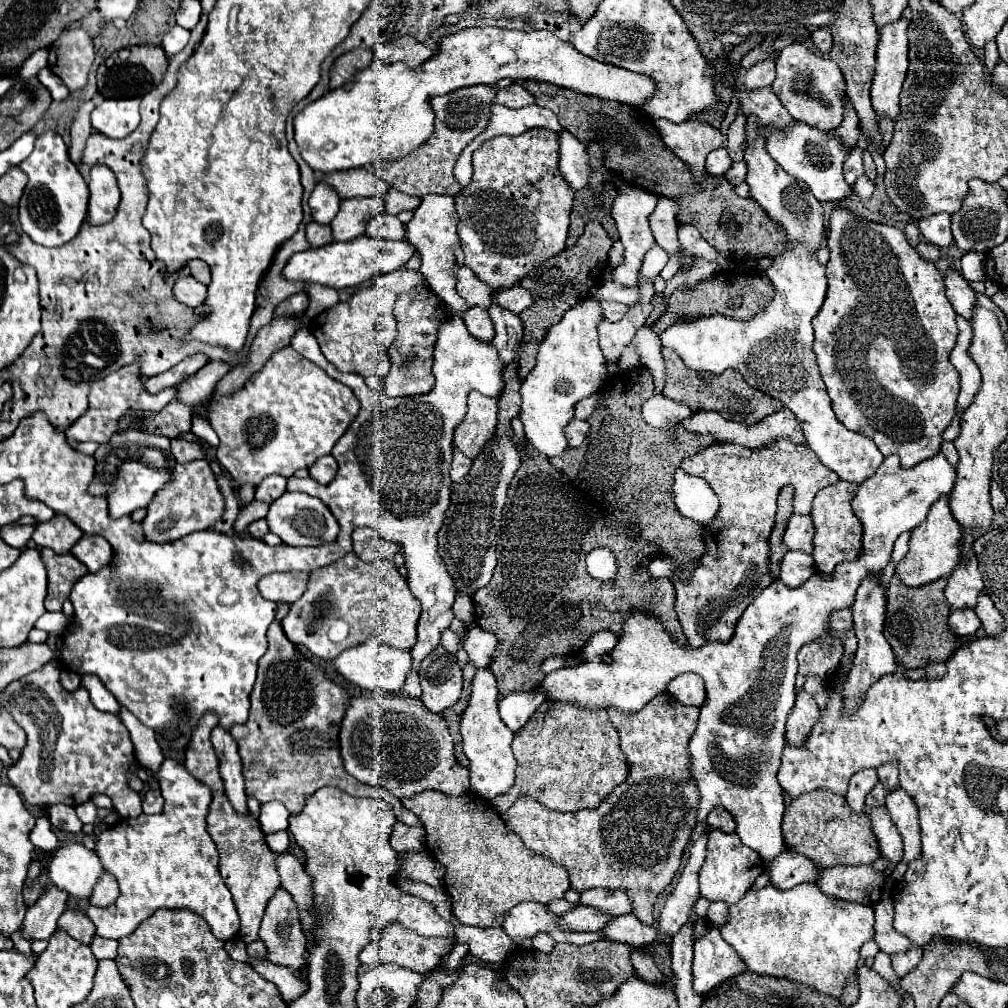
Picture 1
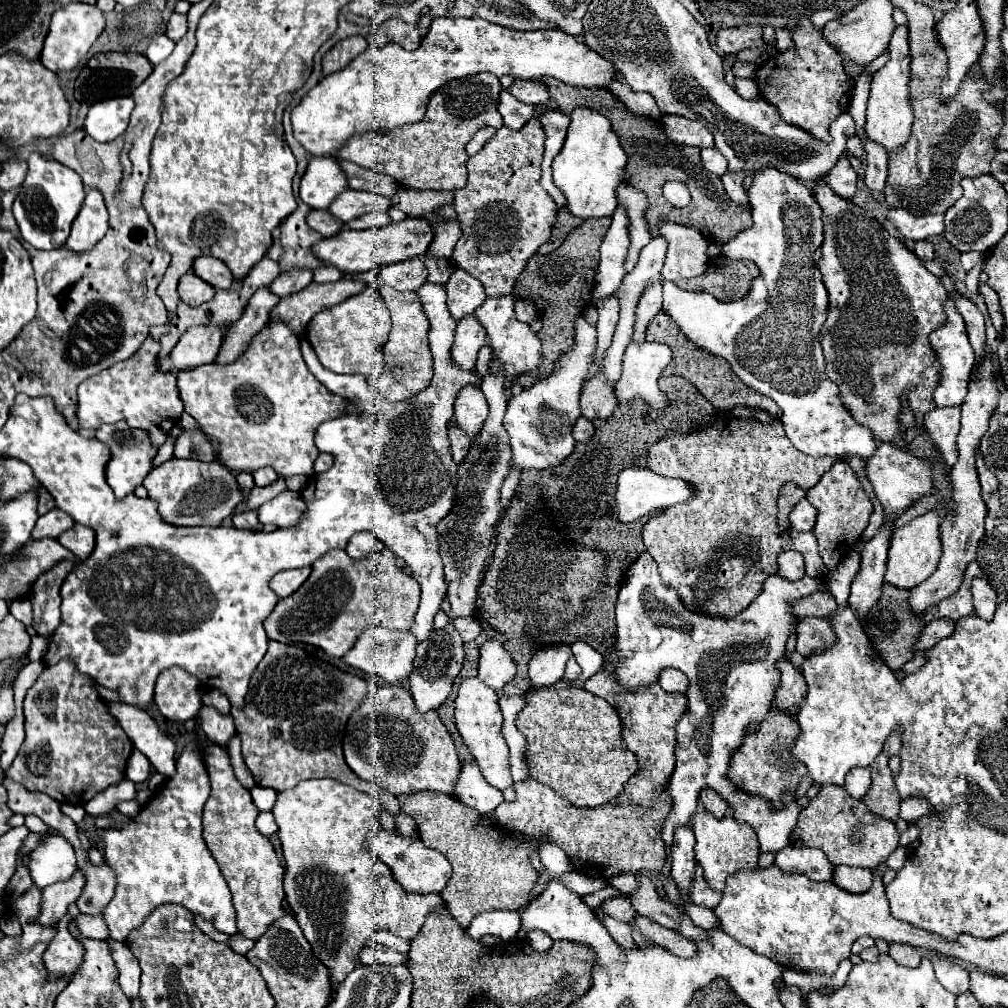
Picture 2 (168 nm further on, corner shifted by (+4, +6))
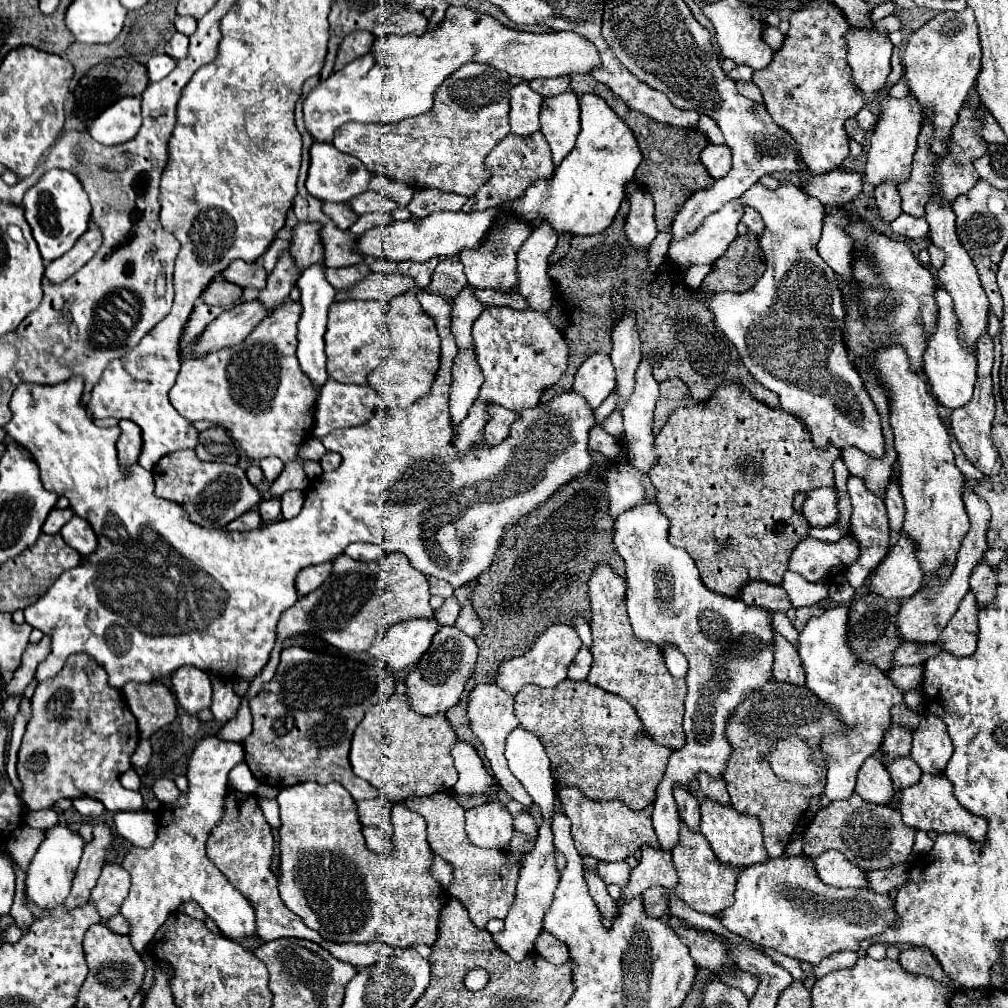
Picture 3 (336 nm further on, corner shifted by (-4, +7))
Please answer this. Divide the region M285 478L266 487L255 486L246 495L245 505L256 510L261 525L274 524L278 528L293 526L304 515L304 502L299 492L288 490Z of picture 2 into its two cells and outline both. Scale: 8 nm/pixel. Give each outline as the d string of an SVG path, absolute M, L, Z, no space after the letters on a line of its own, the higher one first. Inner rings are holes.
M279 476L278 480L267 485L266 487L255 486L251 489L250 493L246 495L246 500L244 500L245 505L249 510L258 509L263 503L271 501L271 499L277 497L283 493L283 491L288 491L287 485L285 485L285 478Z
M283 491L256 509L261 525L274 524L278 528L293 526L304 515L304 502L299 492Z

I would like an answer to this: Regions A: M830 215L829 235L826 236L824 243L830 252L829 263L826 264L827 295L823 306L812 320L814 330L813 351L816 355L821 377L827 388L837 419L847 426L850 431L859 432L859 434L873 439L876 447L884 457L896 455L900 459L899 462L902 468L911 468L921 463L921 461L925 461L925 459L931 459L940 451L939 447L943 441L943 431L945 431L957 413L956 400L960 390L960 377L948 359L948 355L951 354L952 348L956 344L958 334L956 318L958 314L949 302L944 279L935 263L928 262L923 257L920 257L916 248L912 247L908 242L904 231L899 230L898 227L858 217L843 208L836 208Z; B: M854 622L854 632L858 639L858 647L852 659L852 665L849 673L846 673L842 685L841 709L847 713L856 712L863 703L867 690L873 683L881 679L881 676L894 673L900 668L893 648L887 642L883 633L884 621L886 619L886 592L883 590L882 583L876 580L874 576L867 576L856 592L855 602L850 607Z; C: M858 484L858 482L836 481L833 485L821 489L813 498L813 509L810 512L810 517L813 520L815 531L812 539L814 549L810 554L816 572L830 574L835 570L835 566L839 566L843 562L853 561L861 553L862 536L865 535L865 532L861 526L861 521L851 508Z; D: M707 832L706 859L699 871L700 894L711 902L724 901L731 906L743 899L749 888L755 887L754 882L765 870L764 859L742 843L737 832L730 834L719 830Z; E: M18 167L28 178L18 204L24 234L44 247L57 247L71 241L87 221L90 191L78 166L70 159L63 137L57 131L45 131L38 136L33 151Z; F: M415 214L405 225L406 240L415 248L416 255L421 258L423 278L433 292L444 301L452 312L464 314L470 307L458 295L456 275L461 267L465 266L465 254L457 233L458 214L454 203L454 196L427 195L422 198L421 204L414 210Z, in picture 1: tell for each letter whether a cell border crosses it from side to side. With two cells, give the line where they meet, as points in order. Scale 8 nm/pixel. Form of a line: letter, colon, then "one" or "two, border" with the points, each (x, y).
A: one
B: one
C: one
D: one
E: one
F: one

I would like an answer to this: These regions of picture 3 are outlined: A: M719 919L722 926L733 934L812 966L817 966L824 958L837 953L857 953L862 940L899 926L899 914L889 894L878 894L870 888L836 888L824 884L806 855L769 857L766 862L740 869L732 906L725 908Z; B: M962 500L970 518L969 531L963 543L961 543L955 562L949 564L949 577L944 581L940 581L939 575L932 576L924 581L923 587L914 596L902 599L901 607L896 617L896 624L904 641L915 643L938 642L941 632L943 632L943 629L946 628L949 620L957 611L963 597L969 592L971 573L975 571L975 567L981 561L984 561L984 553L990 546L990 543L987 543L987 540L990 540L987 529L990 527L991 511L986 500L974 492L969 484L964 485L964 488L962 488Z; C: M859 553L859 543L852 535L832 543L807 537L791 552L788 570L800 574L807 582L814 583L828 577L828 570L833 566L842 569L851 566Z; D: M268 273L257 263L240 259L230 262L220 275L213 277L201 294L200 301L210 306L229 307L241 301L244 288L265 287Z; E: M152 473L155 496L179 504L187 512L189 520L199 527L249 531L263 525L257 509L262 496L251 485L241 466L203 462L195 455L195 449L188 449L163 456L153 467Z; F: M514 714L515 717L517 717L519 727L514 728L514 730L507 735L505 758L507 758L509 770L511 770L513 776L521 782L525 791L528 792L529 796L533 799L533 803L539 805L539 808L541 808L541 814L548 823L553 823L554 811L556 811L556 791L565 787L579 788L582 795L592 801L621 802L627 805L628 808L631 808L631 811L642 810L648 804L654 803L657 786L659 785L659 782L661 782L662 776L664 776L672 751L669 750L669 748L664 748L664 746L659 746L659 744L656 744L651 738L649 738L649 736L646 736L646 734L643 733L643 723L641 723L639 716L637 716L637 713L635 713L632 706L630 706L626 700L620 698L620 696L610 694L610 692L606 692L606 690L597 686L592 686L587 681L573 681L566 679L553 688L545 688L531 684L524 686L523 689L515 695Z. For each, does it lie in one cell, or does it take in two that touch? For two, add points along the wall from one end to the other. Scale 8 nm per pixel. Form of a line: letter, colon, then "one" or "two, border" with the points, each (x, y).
A: one
B: one
C: one
D: two, border (219, 275), (226, 281), (235, 283), (243, 288)
E: two, border (256, 508), (242, 513), (233, 519), (226, 528)
F: two, border (519, 727), (530, 731), (544, 747), (556, 790)

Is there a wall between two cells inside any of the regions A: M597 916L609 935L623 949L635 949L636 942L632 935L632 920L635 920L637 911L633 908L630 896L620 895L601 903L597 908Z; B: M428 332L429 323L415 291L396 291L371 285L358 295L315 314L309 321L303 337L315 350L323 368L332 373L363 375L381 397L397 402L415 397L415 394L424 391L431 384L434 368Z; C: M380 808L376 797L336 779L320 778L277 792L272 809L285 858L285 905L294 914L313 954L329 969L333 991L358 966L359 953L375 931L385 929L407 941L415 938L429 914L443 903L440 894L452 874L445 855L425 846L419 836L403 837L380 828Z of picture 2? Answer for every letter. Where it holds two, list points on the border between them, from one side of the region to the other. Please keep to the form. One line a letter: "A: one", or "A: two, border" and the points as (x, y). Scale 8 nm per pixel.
A: two, border (597, 911), (614, 918), (631, 924)
B: two, border (378, 287), (378, 293), (388, 309), (391, 325), (382, 346), (384, 366), (371, 385)
C: two, border (380, 828), (365, 841), (365, 847), (392, 872), (394, 878), (406, 890), (439, 894)

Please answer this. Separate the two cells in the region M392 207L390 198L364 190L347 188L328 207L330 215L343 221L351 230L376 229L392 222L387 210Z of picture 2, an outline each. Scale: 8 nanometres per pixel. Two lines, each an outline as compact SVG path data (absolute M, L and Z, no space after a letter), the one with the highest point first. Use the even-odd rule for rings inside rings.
M347 188L343 194L339 194L328 207L330 215L349 223L352 219L357 219L365 213L387 212L392 207L390 198L377 195L364 190L353 190Z
M371 212L361 215L357 219L352 219L345 227L351 230L376 229L385 227L392 222L387 212Z

